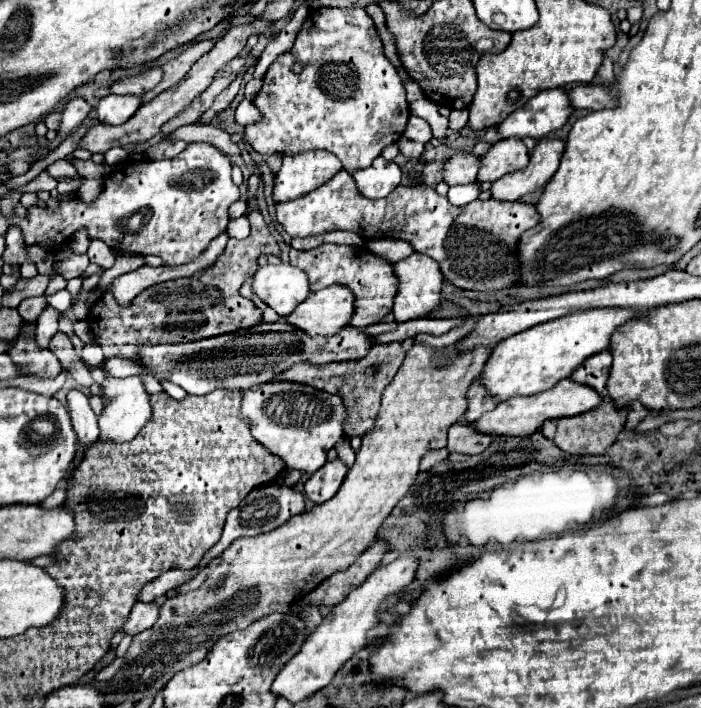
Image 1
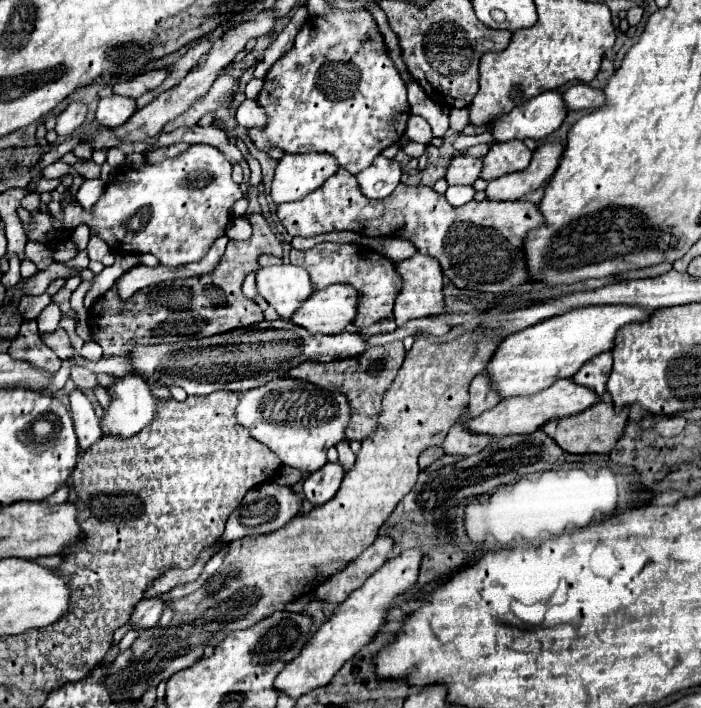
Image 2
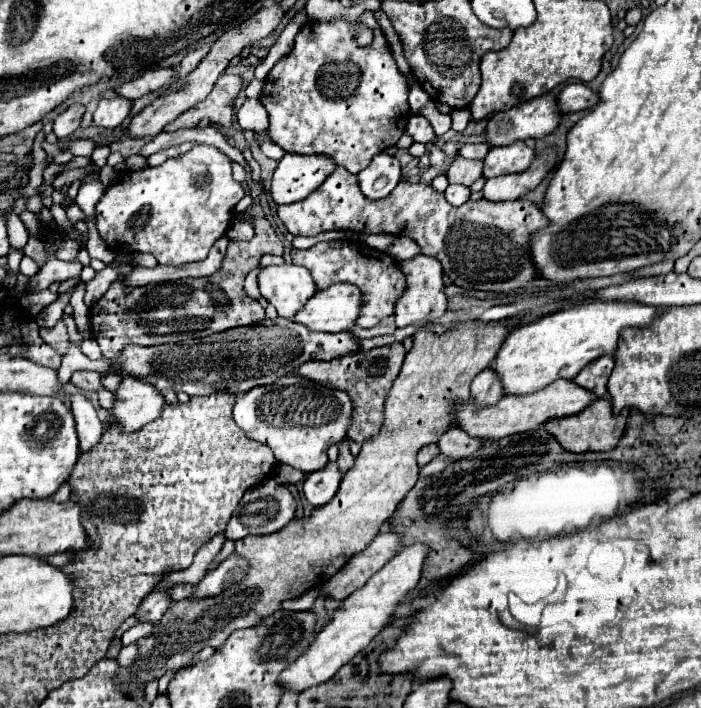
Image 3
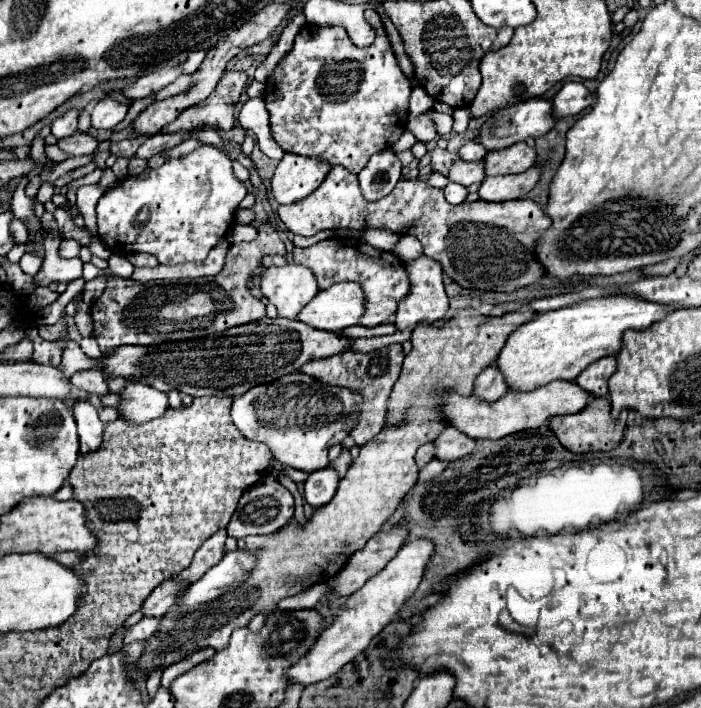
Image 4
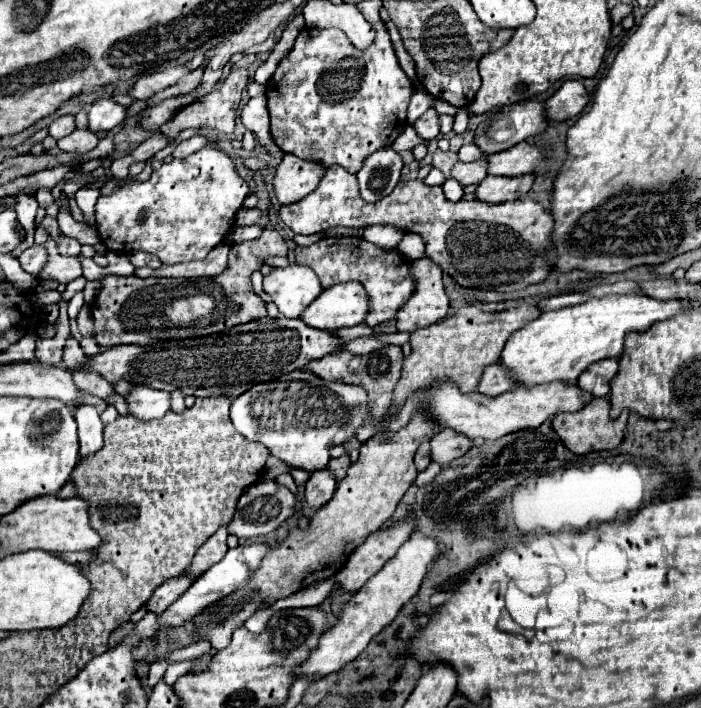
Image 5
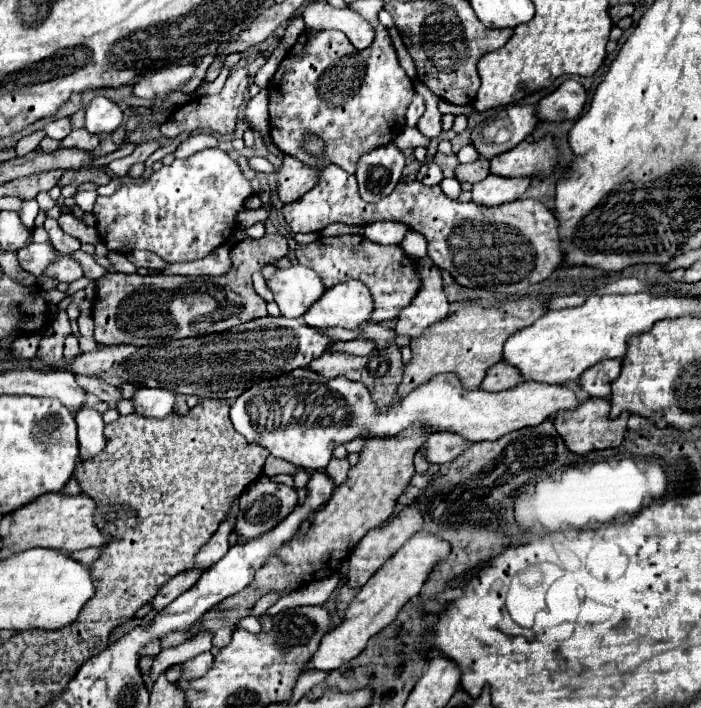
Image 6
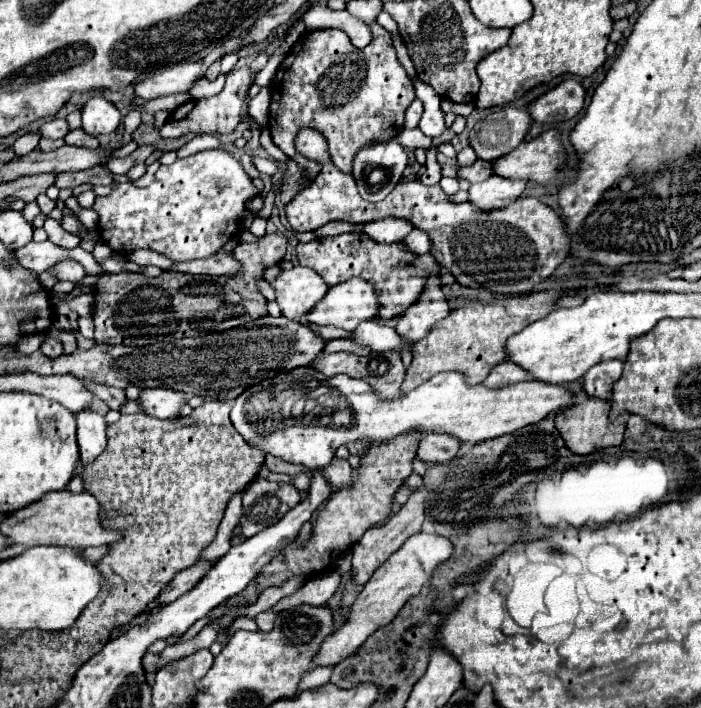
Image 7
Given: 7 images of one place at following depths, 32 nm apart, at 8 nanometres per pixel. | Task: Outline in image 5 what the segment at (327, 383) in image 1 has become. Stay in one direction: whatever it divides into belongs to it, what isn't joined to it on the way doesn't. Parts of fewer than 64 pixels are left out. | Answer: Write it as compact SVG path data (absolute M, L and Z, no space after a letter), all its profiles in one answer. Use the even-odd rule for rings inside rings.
M386 346L382 350L374 350L374 352L366 354L366 356L358 356L358 354L350 354L348 350L340 350L340 352L334 352L332 356L324 356L320 360L308 362L308 366L304 370L316 374L318 378L322 378L326 382L356 384L356 386L362 386L366 390L366 394L368 394L368 418L364 420L364 424L354 434L354 438L360 444L364 444L366 440L370 440L378 432L378 424L382 422L382 418L386 416L386 412L390 408L392 390L394 390L396 382L400 380L402 360L404 360L404 356L402 356L400 346Z

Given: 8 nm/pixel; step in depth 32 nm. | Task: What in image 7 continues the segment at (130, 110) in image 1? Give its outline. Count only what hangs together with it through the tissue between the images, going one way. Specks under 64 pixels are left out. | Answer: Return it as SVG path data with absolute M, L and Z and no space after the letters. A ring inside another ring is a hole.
M102 96L90 98L82 110L82 128L92 136L114 132L120 120L122 120L120 110Z

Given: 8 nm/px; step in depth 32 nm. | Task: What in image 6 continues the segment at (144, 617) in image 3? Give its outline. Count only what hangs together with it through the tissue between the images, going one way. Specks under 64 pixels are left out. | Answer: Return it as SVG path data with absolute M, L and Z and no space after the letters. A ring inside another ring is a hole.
M188 570L188 572L182 572L182 574L178 574L178 576L174 576L172 580L168 580L158 592L156 592L156 596L152 598L152 608L156 610L156 612L160 612L160 610L164 610L170 602L174 602L180 594L184 594L186 590L190 590L194 584L196 584L196 580L200 578L200 574L202 574L202 570Z

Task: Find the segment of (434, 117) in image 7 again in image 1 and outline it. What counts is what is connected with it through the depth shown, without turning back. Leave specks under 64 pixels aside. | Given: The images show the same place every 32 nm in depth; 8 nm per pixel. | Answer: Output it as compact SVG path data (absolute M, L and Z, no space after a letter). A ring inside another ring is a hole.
M410 116L408 124L406 124L406 130L404 130L404 136L408 140L416 140L416 142L426 144L432 138L432 130L430 130L426 120L422 120L418 116Z

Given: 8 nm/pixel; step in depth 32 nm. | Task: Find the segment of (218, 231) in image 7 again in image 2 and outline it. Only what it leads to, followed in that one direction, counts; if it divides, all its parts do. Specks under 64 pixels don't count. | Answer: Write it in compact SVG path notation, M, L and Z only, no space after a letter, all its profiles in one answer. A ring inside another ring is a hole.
M194 144L186 152L182 152L176 158L162 160L158 164L148 164L144 162L138 170L130 166L120 166L114 178L106 184L102 196L98 202L85 210L77 201L71 201L62 204L62 220L56 216L42 212L42 210L32 210L32 224L24 224L26 238L32 242L40 242L44 246L52 246L62 242L66 236L70 235L76 229L76 226L85 224L90 228L92 234L102 238L114 252L124 252L124 254L154 254L164 266L182 266L188 262L200 260L210 244L220 238L226 232L226 226L230 222L230 208L236 200L242 198L240 186L232 180L232 164L230 160L214 146L210 144ZM138 214L138 224L124 224L132 216Z

